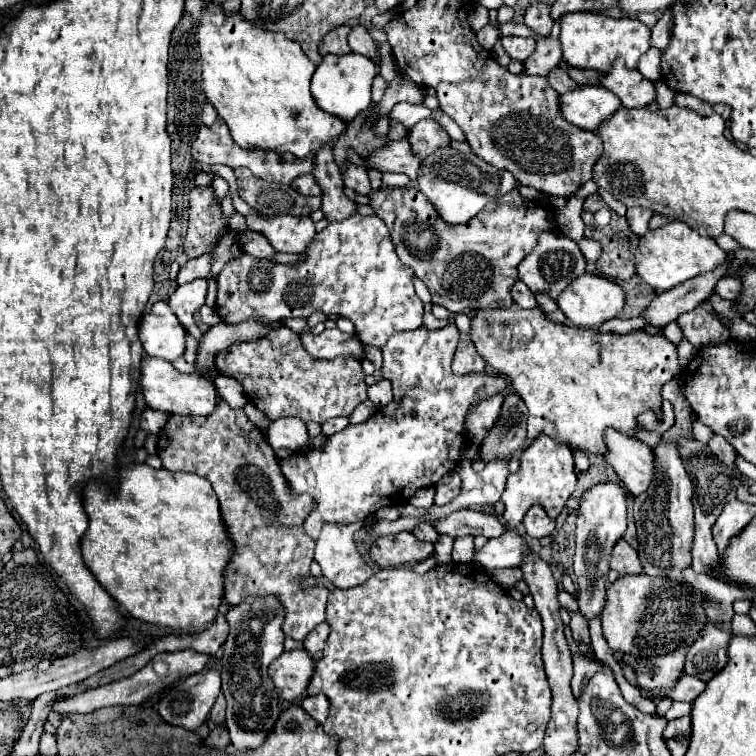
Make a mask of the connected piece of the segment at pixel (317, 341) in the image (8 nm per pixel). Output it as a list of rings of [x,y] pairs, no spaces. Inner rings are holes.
[[[337,328],[323,330],[321,334],[303,332],[301,344],[313,358],[335,358],[335,356],[341,356],[341,354],[351,354],[351,356],[363,360],[361,342],[355,336],[343,334]]]

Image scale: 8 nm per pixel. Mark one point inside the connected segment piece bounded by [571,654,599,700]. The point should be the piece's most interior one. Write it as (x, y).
(583, 664)

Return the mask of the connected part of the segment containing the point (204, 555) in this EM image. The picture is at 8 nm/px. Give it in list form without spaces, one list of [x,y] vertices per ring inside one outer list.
[[[131,464],[119,470],[119,490],[115,494],[105,484],[99,486],[99,482],[91,482],[83,490],[83,496],[89,514],[89,528],[81,538],[81,552],[87,568],[99,584],[105,586],[105,590],[137,620],[177,630],[207,628],[219,612],[223,598],[223,572],[233,554],[211,482],[197,474]]]

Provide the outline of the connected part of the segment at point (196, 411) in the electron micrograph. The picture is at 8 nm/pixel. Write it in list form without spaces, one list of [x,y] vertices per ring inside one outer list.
[[[145,356],[141,362],[141,388],[143,396],[153,410],[161,410],[167,414],[181,414],[181,416],[207,416],[213,414],[217,402],[221,400],[213,380],[201,374],[181,374],[173,368],[171,362]]]

